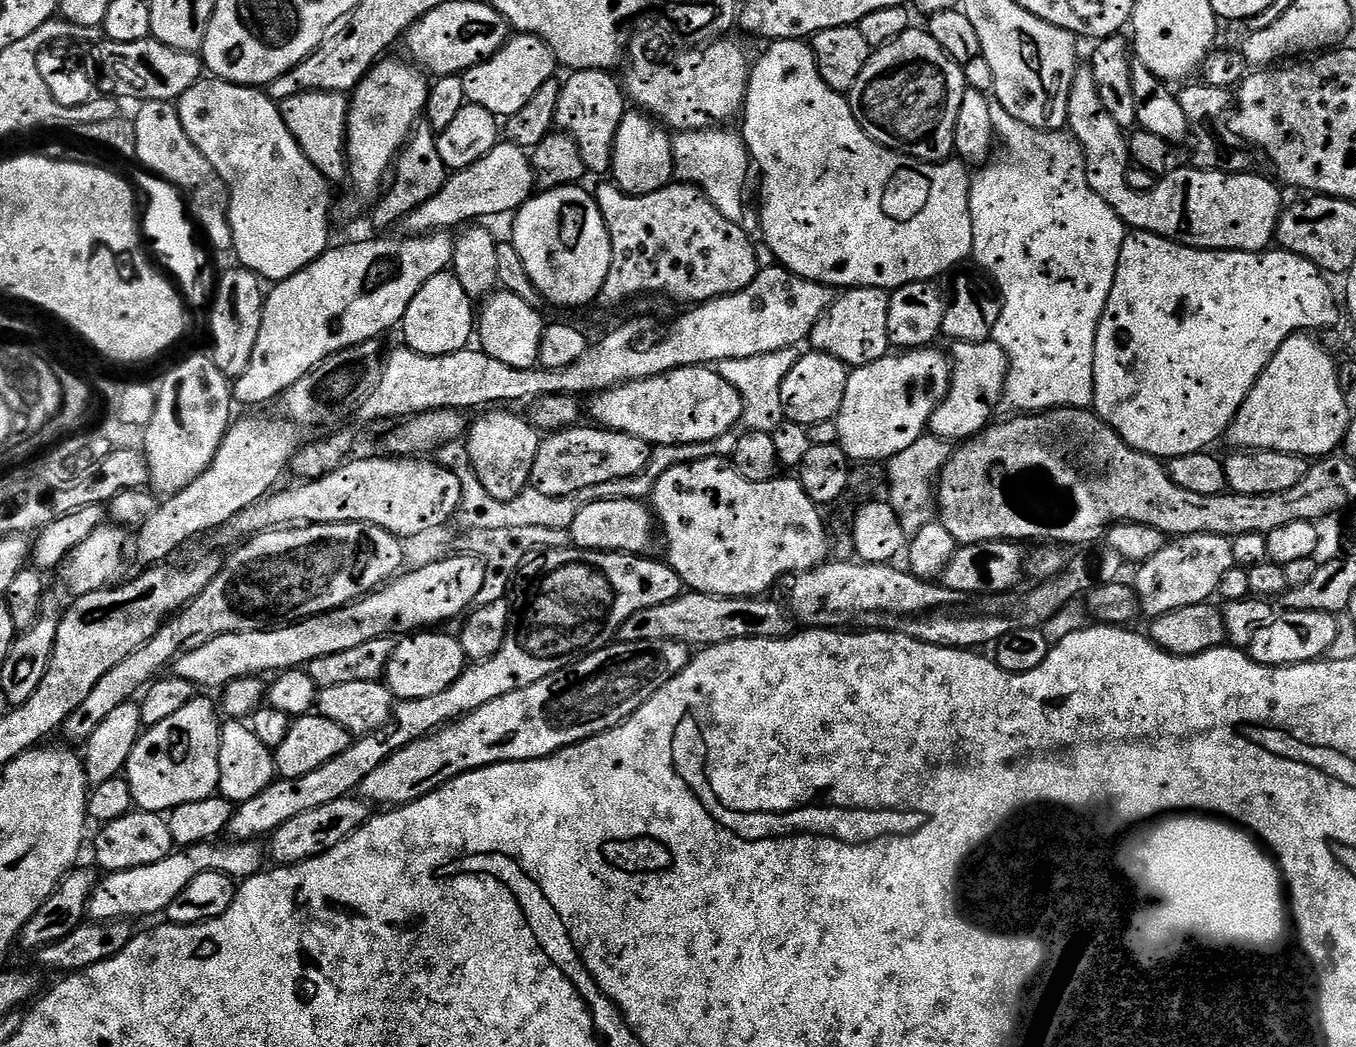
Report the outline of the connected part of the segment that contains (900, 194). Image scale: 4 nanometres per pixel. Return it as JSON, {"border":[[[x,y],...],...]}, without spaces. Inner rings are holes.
{"border":[[[774,40],[756,64],[751,65],[748,73],[748,89],[744,95],[742,117],[744,128],[742,135],[744,144],[748,148],[751,163],[760,171],[760,228],[764,231],[764,240],[772,251],[772,256],[779,267],[786,269],[793,276],[801,276],[813,280],[815,284],[825,285],[833,290],[847,290],[849,288],[883,288],[895,290],[907,284],[922,284],[935,281],[935,276],[943,272],[951,273],[955,264],[966,261],[972,255],[972,219],[968,209],[968,190],[970,176],[963,172],[965,169],[959,163],[941,162],[930,164],[927,162],[906,162],[899,152],[891,152],[880,144],[875,144],[858,126],[852,108],[841,93],[832,90],[822,80],[815,62],[815,54],[811,47],[803,40]]]}

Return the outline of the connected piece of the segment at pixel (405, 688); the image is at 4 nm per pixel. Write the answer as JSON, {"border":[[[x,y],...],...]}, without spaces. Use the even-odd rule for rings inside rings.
{"border":[[[420,630],[405,635],[401,639],[404,641],[393,647],[386,683],[397,701],[430,698],[430,694],[446,690],[464,673],[466,657],[459,639],[440,631],[444,630]]]}

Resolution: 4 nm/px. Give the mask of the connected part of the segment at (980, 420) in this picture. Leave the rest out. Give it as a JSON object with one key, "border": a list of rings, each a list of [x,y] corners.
{"border":[[[991,342],[953,343],[951,347],[952,381],[948,383],[948,393],[945,394],[944,400],[936,405],[929,419],[927,431],[938,439],[963,442],[971,440],[993,423],[992,411],[997,411],[1000,397],[1004,394],[1009,366],[1003,350]]]}

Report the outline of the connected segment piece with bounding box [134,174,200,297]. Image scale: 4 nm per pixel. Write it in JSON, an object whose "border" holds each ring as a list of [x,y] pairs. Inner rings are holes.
{"border":[[[143,174],[134,180],[134,188],[148,201],[142,204],[142,232],[147,243],[164,259],[167,275],[178,285],[185,297],[192,296],[200,284],[200,248],[192,237],[194,224],[177,189],[155,174]],[[168,267],[168,268],[167,268]],[[188,295],[188,296],[187,296]]]}

